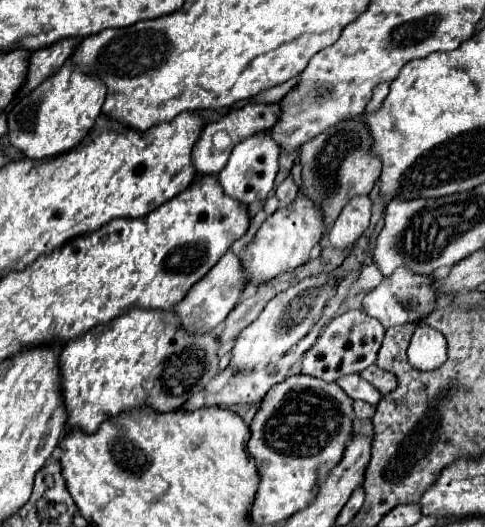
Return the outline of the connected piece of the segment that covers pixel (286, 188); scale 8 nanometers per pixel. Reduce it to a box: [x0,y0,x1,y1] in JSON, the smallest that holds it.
[275,176,299,206]

